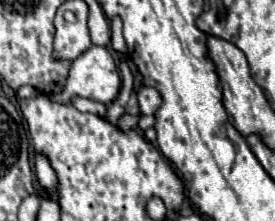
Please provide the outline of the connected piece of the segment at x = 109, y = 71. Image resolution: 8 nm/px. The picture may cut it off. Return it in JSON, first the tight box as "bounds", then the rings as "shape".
{"bounds":[51,46,121,104],"shape":[[[91,46],[71,66],[65,88],[59,94],[51,94],[51,100],[69,104],[73,96],[83,96],[109,104],[117,98],[121,78],[113,56],[103,46]]]}

